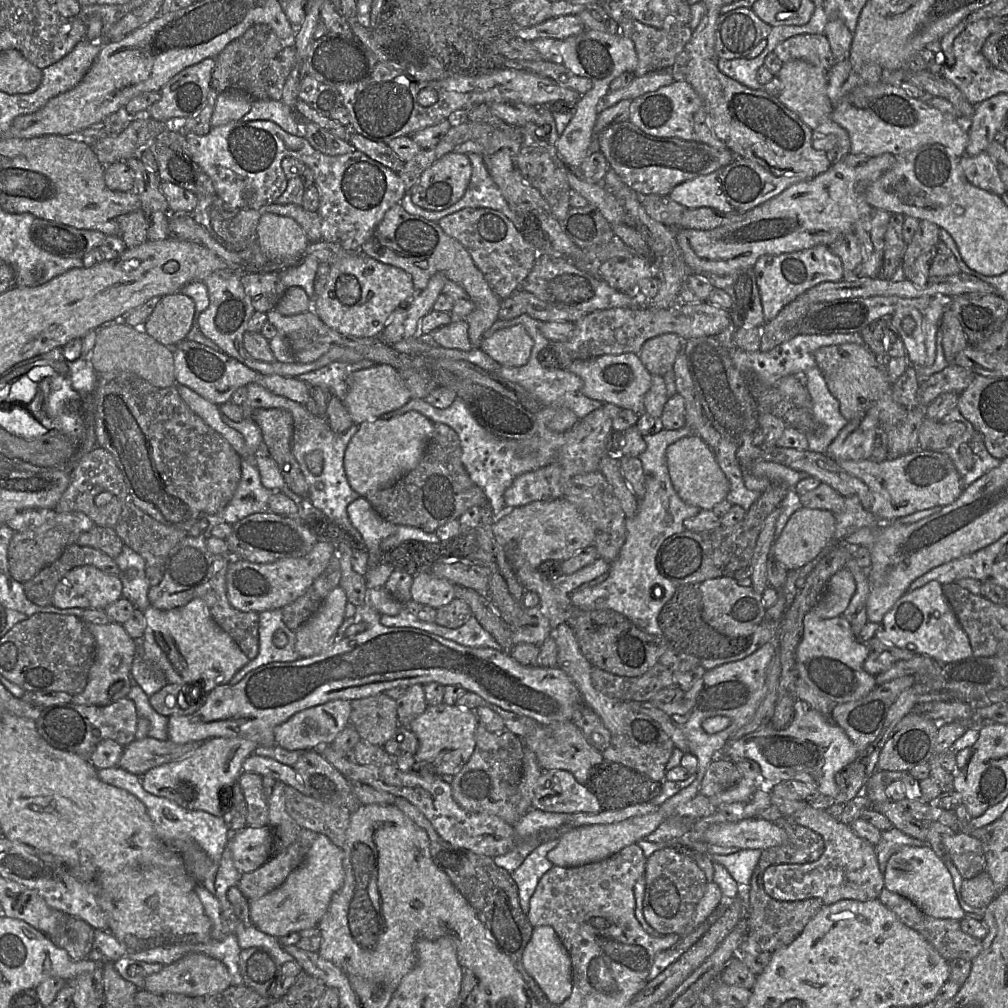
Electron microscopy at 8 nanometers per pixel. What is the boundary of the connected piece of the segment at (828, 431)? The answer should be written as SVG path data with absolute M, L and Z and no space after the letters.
M818 366L803 375L805 385L811 395L811 412L816 428L805 433L808 449L826 453L831 442L849 421L841 414L838 400L831 394Z

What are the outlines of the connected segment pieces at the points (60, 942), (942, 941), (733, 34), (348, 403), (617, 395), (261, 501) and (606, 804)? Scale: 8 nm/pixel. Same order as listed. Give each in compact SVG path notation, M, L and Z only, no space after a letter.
M63 915L54 931L46 934L59 948L64 949L74 960L87 958L92 949L95 929L84 920L72 915Z
M883 888L878 898L888 909L893 911L902 923L920 933L934 949L948 962L965 959L972 962L982 951L982 941L966 934L956 919L934 918L924 913L911 900Z
M737 8L719 16L715 32L715 52L719 59L746 58L757 44L767 37L772 26L762 21L751 8Z
M386 364L374 366L352 372L347 378L347 392L343 404L354 424L373 421L383 414L391 413L403 407L410 399L411 394L405 386L397 369Z
M608 354L587 360L574 360L567 368L583 381L585 396L602 403L615 404L621 409L630 409L640 415L645 412L644 396L651 386L652 375L643 365L638 354Z
M242 458L241 479L232 499L219 513L205 516L197 522L200 531L204 532L202 536L209 537L216 525L233 525L251 514L268 512L269 500L274 493L263 486L254 459Z
M604 760L590 769L586 787L597 797L602 810L619 810L650 802L660 795L663 783L619 763Z

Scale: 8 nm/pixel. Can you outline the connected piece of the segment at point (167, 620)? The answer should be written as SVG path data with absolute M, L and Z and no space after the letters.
M194 598L185 606L171 610L149 606L143 613L147 626L138 642L139 653L164 672L168 684L189 685L188 692L194 694L195 701L198 698L200 701L216 686L229 684L232 677L250 661L234 639L213 620L208 605L201 598Z

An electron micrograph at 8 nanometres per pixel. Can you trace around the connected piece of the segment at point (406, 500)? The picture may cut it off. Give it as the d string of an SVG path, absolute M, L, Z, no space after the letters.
M434 423L434 431L418 465L391 486L371 491L365 497L385 520L395 525L407 525L435 533L440 526L458 519L470 507L483 506L488 502L484 491L469 477L461 456L461 441L456 431L446 424Z

